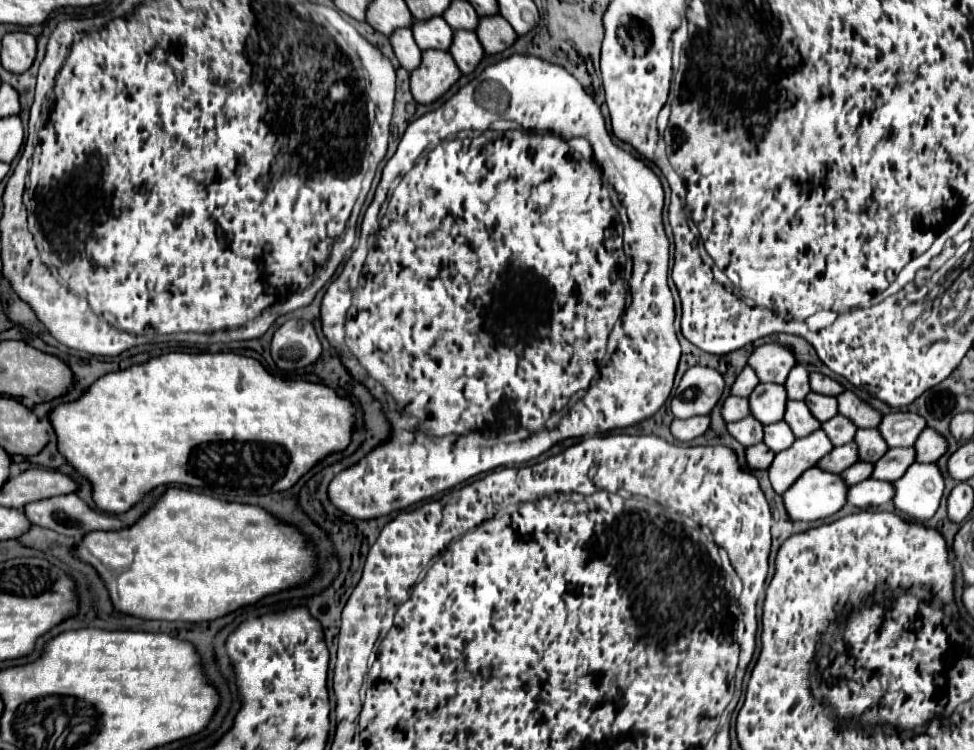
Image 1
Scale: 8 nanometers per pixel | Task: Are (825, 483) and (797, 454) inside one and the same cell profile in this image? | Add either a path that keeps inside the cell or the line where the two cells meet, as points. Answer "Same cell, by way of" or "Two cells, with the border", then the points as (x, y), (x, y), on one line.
Two cells, with the border (782, 495), (793, 486), (803, 472), (817, 467)

